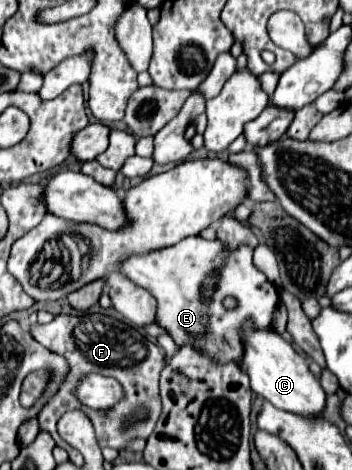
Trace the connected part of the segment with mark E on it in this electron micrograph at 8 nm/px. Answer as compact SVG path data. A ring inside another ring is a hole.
M196 235L180 241L174 247L152 251L148 255L130 257L118 269L136 285L150 289L150 293L158 301L154 323L174 339L176 347L194 345L194 341L198 341L198 349L202 351L202 355L210 357L212 361L220 365L242 365L244 321L252 319L252 327L258 331L270 329L272 313L280 301L274 283L266 283L266 275L252 263L252 253L254 249L248 245L238 245L236 249L230 249L220 239L206 241L200 235ZM210 273L216 273L218 283L212 293L212 299L206 303L206 299L202 299L202 279L206 279L206 275ZM226 295L238 299L238 307L234 311L226 311L222 307Z

